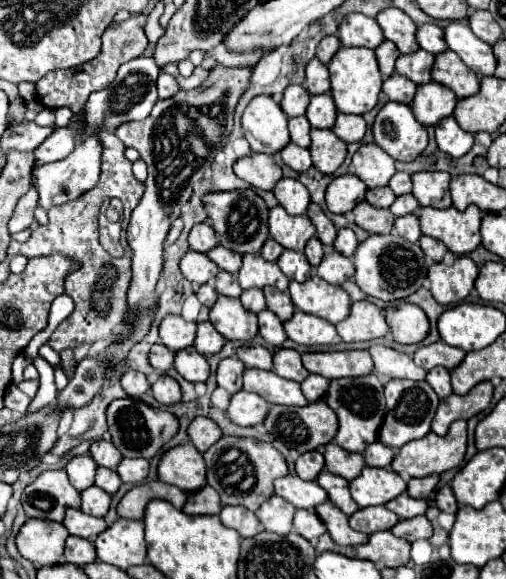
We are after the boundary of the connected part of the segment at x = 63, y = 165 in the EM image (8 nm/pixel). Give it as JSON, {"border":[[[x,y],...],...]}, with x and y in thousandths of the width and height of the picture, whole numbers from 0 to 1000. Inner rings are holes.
{"border":[[[162,197],[154,200],[154,235],[150,235],[150,252],[142,259],[138,269],[130,269],[119,280],[103,280],[103,283],[87,283],[75,294],[67,294],[63,301],[63,318],[67,325],[79,332],[79,356],[87,363],[95,363],[103,352],[126,352],[138,345],[158,342],[166,332],[174,332],[182,321],[194,318],[194,304],[198,304],[198,269],[202,269],[202,249],[194,238],[194,228],[186,231],[170,231],[166,228],[166,211],[162,211]]]}

